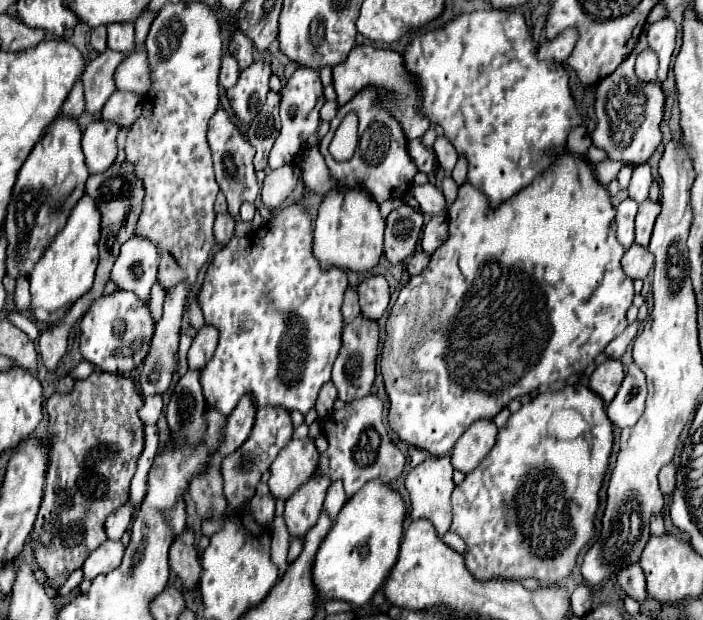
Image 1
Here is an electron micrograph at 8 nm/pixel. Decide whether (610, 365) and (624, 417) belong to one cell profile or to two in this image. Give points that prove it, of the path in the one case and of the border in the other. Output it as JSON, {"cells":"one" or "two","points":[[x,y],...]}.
{"cells":"two","points":[[606,407],[608,407],[614,401],[614,398],[616,397],[616,394],[618,393],[618,390],[620,389],[622,382],[624,381],[626,370]]}

